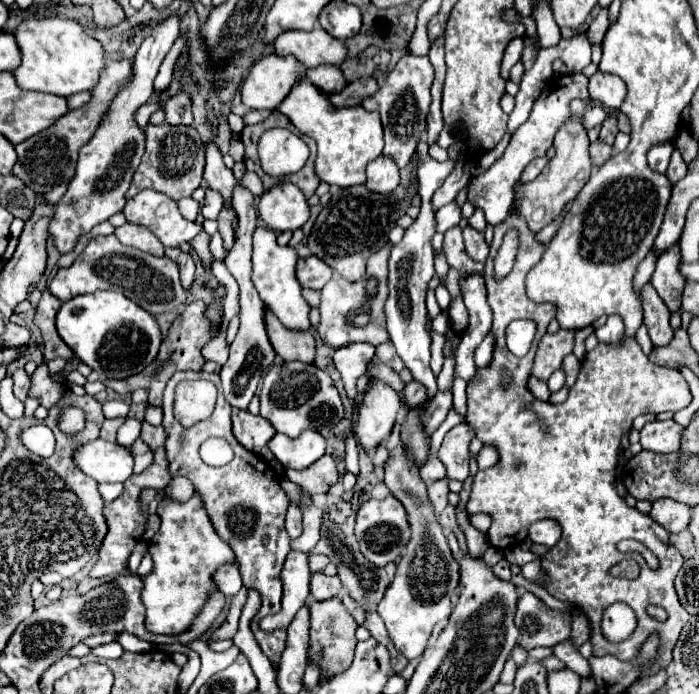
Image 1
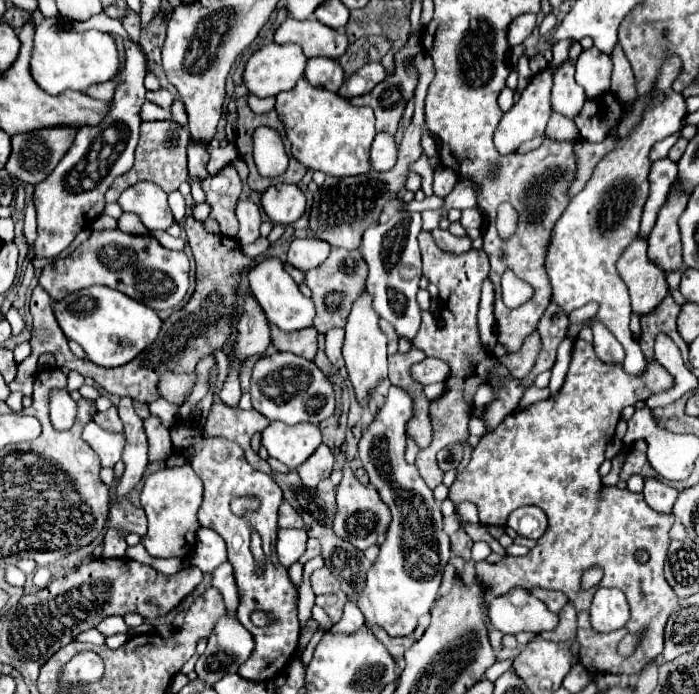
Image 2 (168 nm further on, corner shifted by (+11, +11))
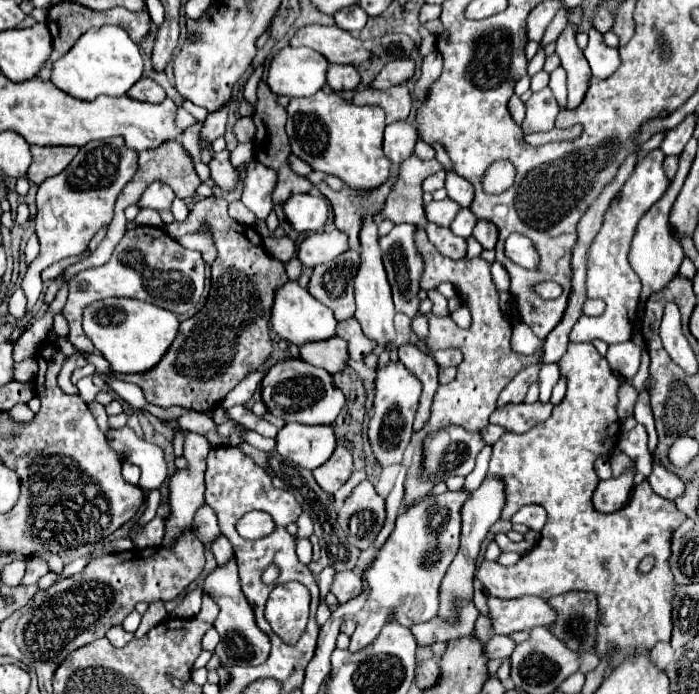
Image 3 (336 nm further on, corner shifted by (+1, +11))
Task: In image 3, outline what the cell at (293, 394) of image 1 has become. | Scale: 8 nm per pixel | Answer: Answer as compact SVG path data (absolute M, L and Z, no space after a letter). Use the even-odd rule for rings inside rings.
M302 359L278 361L262 379L262 401L268 411L284 421L304 425L332 425L344 407L344 393L334 385L332 375Z

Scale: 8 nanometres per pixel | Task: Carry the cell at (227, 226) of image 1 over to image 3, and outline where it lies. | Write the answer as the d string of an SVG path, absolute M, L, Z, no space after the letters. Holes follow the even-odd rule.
M220 151L220 153L214 153L212 161L208 163L210 167L210 173L212 173L212 179L214 183L222 189L222 191L230 191L234 189L234 185L238 183L238 173L236 169L232 167L230 163L230 151Z

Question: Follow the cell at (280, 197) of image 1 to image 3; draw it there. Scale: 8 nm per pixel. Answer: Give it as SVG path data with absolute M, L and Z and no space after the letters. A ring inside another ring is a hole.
M310 193L306 195L292 195L284 203L284 213L290 225L298 233L314 233L322 231L324 223L328 219L328 203L326 197L314 197Z

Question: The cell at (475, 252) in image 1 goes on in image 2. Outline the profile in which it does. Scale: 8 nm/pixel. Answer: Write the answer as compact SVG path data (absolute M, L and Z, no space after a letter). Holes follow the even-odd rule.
M434 229L432 231L432 237L434 241L444 249L444 251L450 251L450 253L464 253L472 247L472 239L468 235L464 237L456 237L452 235L450 231L442 231L442 229Z

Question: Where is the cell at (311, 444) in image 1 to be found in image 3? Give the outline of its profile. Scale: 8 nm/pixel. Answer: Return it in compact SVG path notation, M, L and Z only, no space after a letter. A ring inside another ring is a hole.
M286 423L278 431L276 449L282 457L300 467L316 469L324 465L336 449L336 437L330 425L300 425Z

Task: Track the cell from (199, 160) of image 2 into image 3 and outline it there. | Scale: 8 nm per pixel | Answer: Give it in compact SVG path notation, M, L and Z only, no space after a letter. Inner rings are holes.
M224 105L222 109L210 113L208 119L204 121L202 137L208 139L208 141L214 141L214 139L222 137L224 135L224 129L226 129L226 119L228 119L228 105Z

